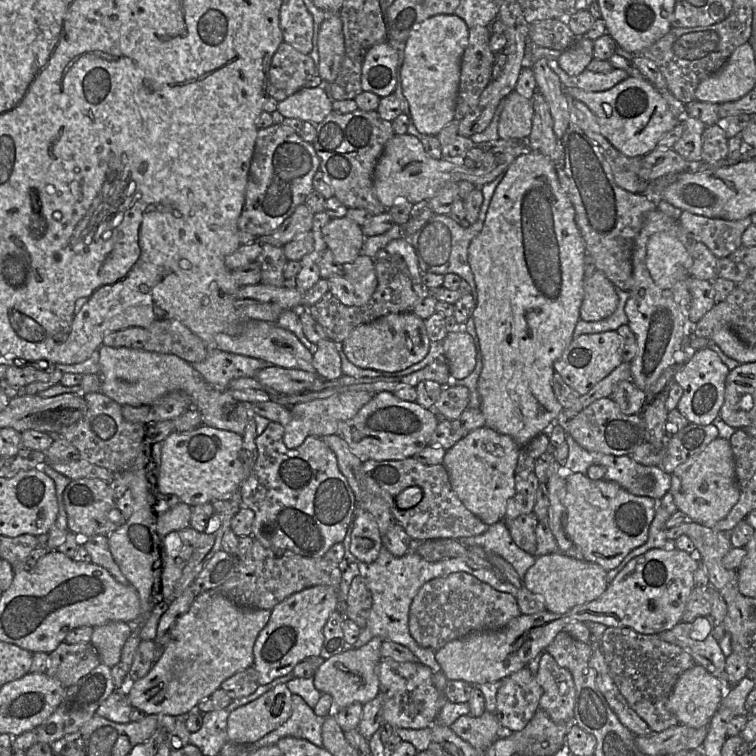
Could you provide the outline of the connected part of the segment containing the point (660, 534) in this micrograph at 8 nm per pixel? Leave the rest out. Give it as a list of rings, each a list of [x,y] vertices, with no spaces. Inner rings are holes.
[[[656,502],[656,514],[649,528],[648,540],[640,547],[632,550],[616,568],[607,572],[608,583],[612,582],[624,566],[634,557],[644,554],[650,549],[662,549],[674,542],[668,541],[666,537],[667,529],[665,528],[665,523],[670,516],[667,510]]]

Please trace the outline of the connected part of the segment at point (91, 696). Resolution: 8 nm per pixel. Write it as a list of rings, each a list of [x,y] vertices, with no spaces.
[[[100,663],[78,682],[66,689],[64,699],[42,724],[13,738],[13,752],[27,751],[36,743],[54,744],[64,736],[76,732],[95,715],[97,708],[115,690],[111,668],[104,663]]]

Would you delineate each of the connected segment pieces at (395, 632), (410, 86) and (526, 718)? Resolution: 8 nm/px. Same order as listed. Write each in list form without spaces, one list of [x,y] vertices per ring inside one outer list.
[[[383,546],[374,562],[364,563],[358,560],[358,568],[360,575],[365,579],[366,585],[371,591],[372,606],[366,626],[362,628],[354,645],[349,647],[359,648],[373,637],[378,636],[383,641],[392,641],[406,646],[417,657],[418,661],[428,666],[433,673],[441,671],[441,667],[435,659],[435,650],[420,646],[409,630],[411,603],[426,582],[451,573],[466,572],[489,584],[497,591],[510,593],[515,598],[518,593],[518,589],[511,583],[498,580],[492,569],[472,569],[461,558],[445,558],[438,562],[428,562],[414,549],[409,550],[401,557],[395,557]]]
[[[439,14],[422,21],[405,42],[400,76],[396,70],[395,95],[409,104],[410,118],[421,134],[437,136],[454,119],[463,53],[469,28],[455,14]]]
[[[527,667],[501,680],[496,716],[505,732],[522,730],[539,709],[543,690]]]

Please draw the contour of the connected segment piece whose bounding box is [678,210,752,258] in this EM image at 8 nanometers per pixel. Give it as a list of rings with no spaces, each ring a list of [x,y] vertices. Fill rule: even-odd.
[[[683,210],[679,225],[690,241],[705,244],[717,257],[728,257],[742,246],[744,231],[752,224],[751,217],[741,220],[709,218]]]

